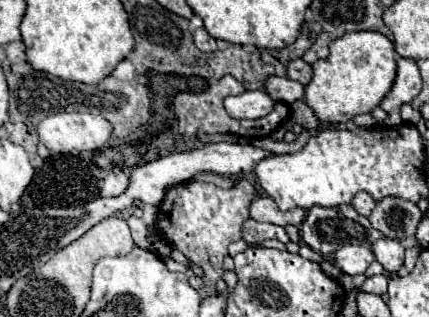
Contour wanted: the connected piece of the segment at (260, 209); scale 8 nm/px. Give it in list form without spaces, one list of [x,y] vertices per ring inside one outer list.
[[[258,197],[250,205],[250,217],[256,219],[256,221],[274,223],[274,225],[280,225],[280,227],[286,227],[286,225],[300,227],[302,221],[304,221],[304,209],[296,207],[296,209],[290,209],[290,211],[280,211],[272,197]]]

